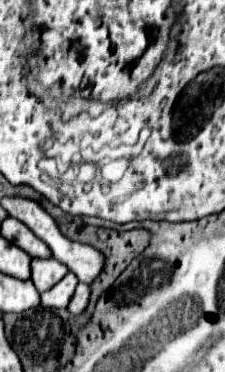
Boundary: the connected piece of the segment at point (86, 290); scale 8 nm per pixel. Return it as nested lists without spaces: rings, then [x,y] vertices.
[[[78,283],[76,293],[74,293],[74,297],[72,297],[70,305],[68,305],[68,311],[72,315],[82,315],[86,311],[86,307],[88,307],[88,301],[90,301],[90,287],[86,283]]]

